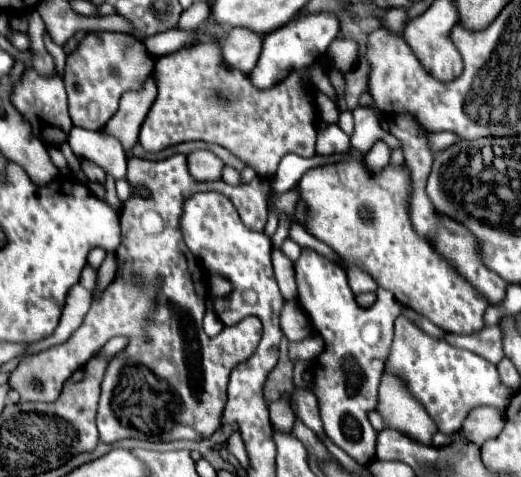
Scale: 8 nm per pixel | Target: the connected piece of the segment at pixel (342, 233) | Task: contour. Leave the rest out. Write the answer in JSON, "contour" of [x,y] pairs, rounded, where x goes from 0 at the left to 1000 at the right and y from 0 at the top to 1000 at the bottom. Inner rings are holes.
{"contour":[[[666,333],[593,354],[578,371],[574,396],[589,434],[589,488],[628,509],[662,547],[670,543],[712,572],[727,602],[747,606],[762,631],[827,669],[850,694],[896,702],[927,690],[935,631],[916,618],[908,602],[858,556],[835,518],[808,501],[789,476],[781,451],[785,358],[777,346],[743,346],[716,371],[704,363],[697,338]],[[697,442],[708,442],[708,459],[697,459]]]}

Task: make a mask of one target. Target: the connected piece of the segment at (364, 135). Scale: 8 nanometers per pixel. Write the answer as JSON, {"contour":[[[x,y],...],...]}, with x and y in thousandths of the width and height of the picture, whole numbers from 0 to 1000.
{"contour":[[[704,220],[704,224],[685,224],[678,233],[678,245],[681,245],[681,275],[674,283],[674,312],[689,312],[697,325],[712,312],[712,304],[727,291],[743,296],[743,304],[750,312],[762,312],[770,308],[770,296],[758,291],[750,279],[735,275],[727,266],[727,254],[724,254],[724,233],[716,220]]]}

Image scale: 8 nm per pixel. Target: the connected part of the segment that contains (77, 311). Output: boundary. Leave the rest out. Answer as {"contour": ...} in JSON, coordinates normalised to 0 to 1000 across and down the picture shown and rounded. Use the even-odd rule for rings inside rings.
{"contour":[[[152,593],[140,597],[129,614],[129,631],[125,631],[125,648],[121,648],[121,660],[117,660],[117,673],[106,690],[102,702],[94,702],[90,711],[75,715],[75,719],[63,719],[54,725],[40,744],[61,744],[71,736],[83,736],[83,732],[94,732],[98,723],[109,723],[109,719],[121,719],[132,711],[132,702],[155,681],[159,665],[167,660],[175,644],[175,614],[167,606],[159,606]]]}

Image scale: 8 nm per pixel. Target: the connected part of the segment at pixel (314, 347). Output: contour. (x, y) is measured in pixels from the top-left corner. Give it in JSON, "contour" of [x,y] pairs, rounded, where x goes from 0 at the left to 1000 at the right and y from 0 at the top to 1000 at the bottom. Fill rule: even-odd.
{"contour":[[[597,702],[589,711],[582,711],[578,719],[555,719],[555,748],[566,753],[589,753],[589,757],[605,757],[612,740],[620,740],[624,732],[624,719],[616,706],[608,702]]]}

